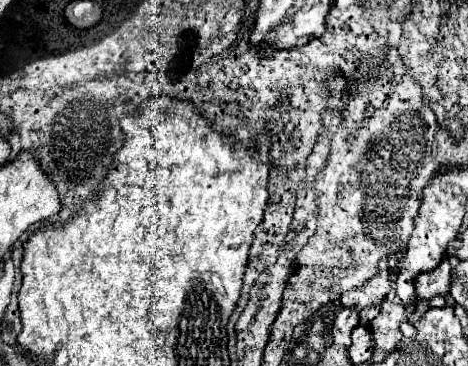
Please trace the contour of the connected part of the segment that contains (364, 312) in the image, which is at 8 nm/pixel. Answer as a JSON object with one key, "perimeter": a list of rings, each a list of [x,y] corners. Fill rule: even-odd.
{"perimeter":[[[381,263],[377,275],[369,279],[369,283],[345,291],[345,295],[341,295],[341,303],[345,307],[357,307],[361,315],[361,325],[369,325],[369,321],[377,317],[381,301],[391,291],[391,285],[393,283],[391,283],[391,273],[387,269],[387,263]]]}

